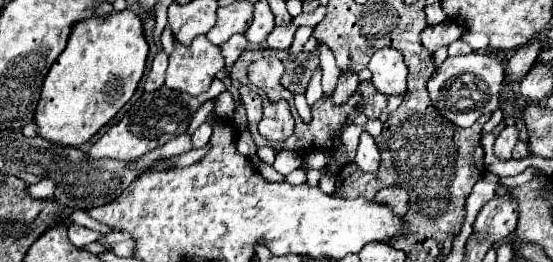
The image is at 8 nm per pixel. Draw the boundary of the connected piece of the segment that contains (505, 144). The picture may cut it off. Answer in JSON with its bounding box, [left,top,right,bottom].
[494,126,518,160]

